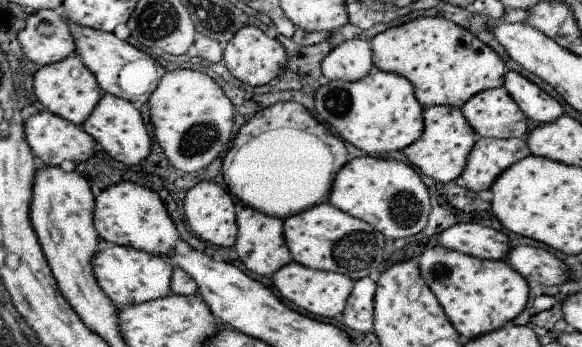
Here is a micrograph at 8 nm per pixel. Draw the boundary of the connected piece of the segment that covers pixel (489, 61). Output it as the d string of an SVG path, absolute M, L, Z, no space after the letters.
M418 16L396 27L384 27L371 40L373 65L383 72L405 77L415 89L416 99L423 108L450 106L460 108L473 96L490 88L503 86L507 72L506 64L489 45L457 23L443 17Z

